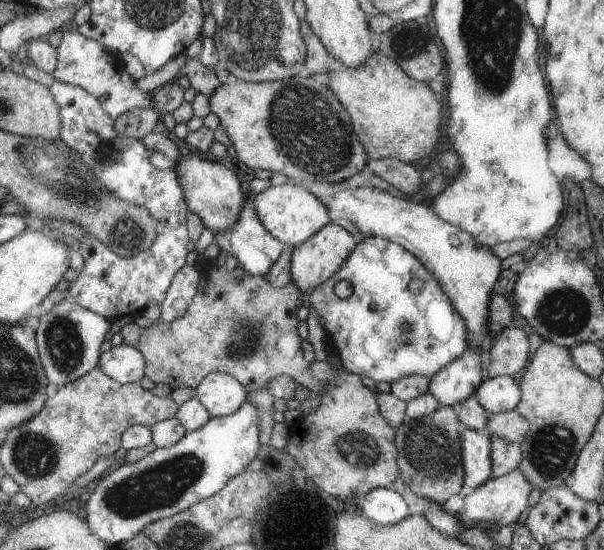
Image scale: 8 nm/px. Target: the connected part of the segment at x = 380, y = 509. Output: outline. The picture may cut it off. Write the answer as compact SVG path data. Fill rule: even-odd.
M379 487L363 496L362 513L380 525L394 525L409 517L409 506L393 488Z

